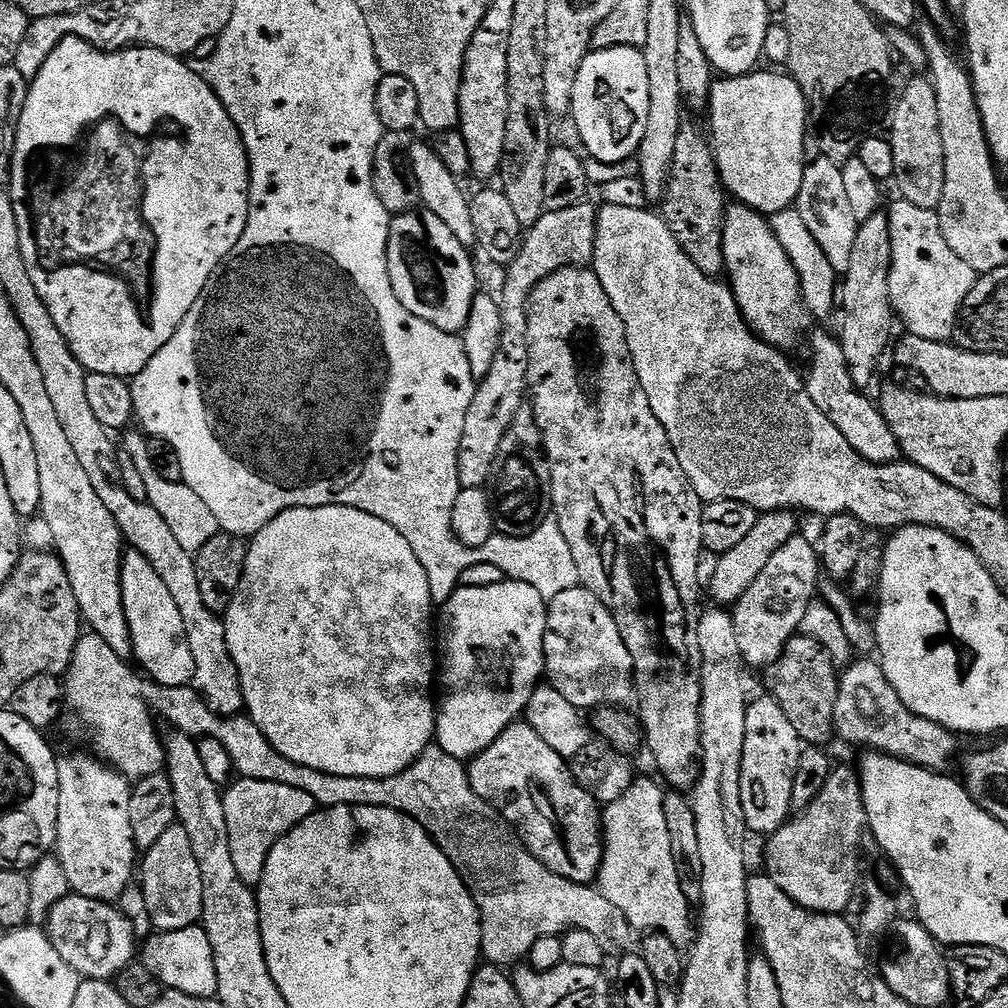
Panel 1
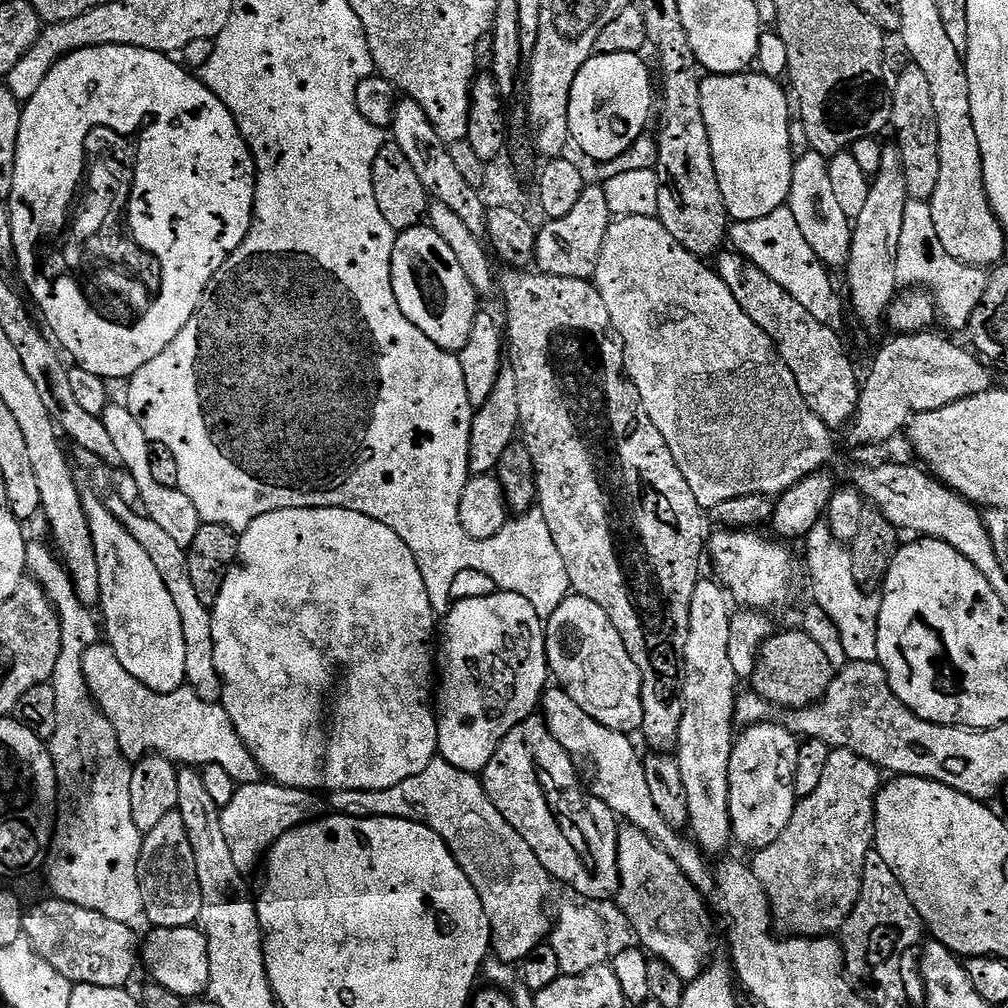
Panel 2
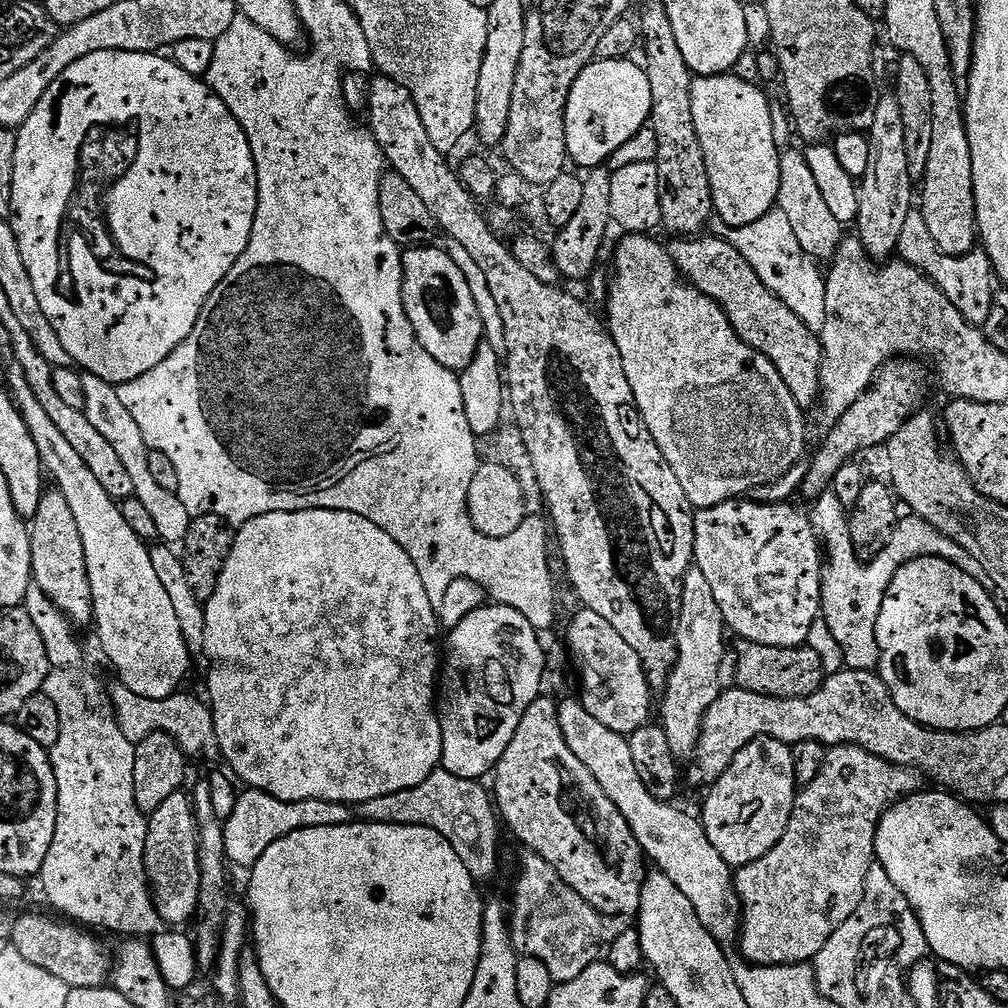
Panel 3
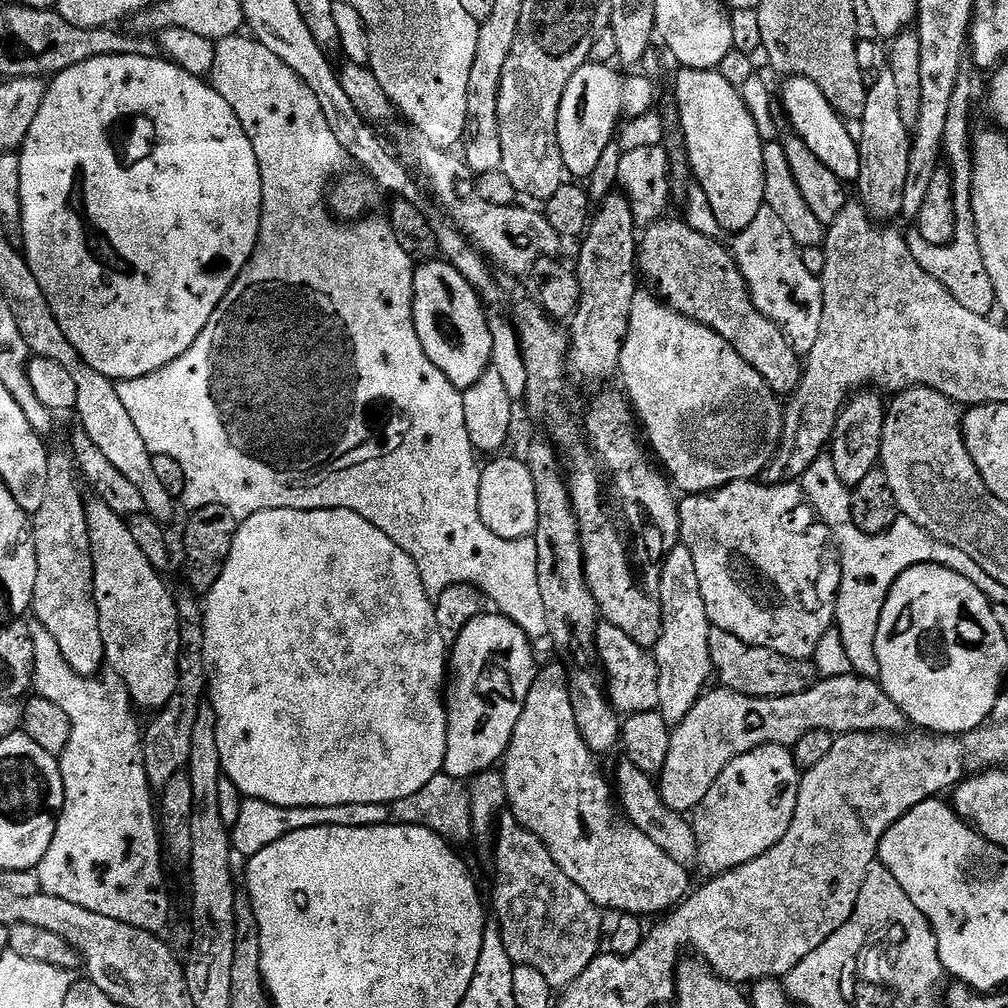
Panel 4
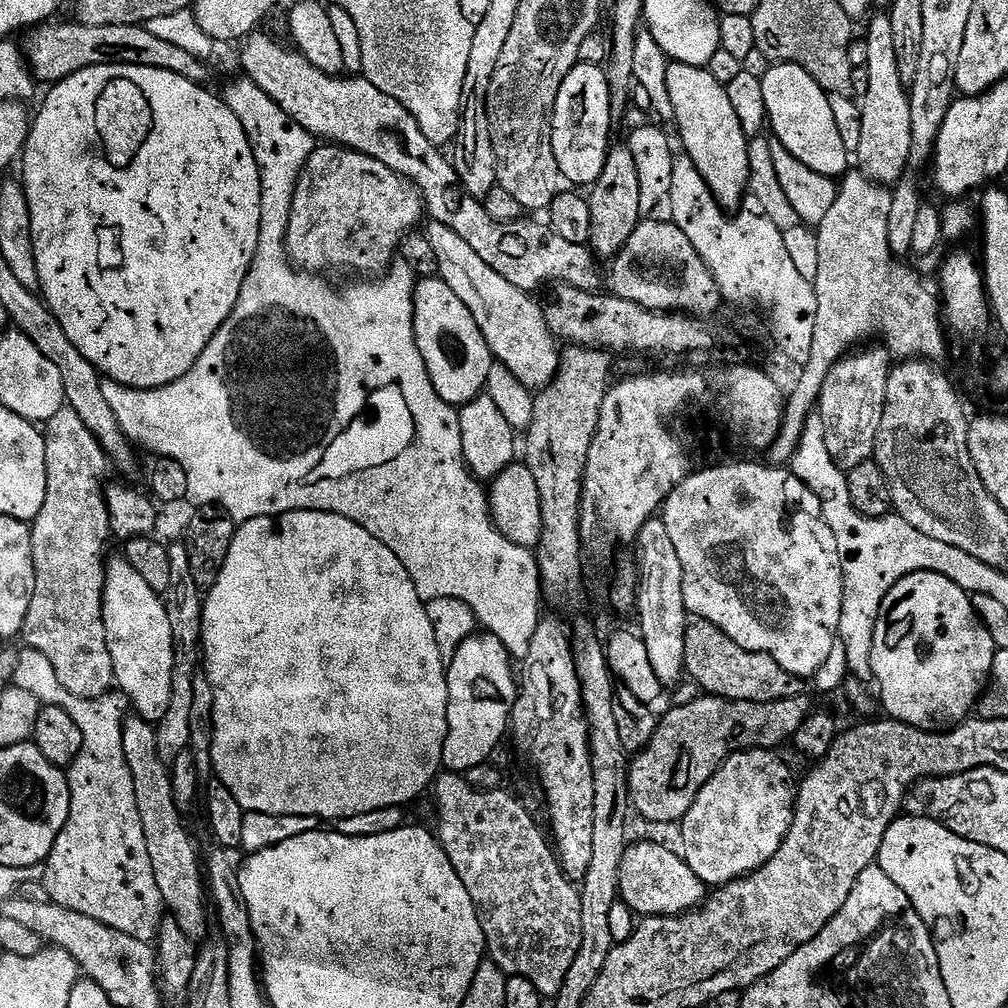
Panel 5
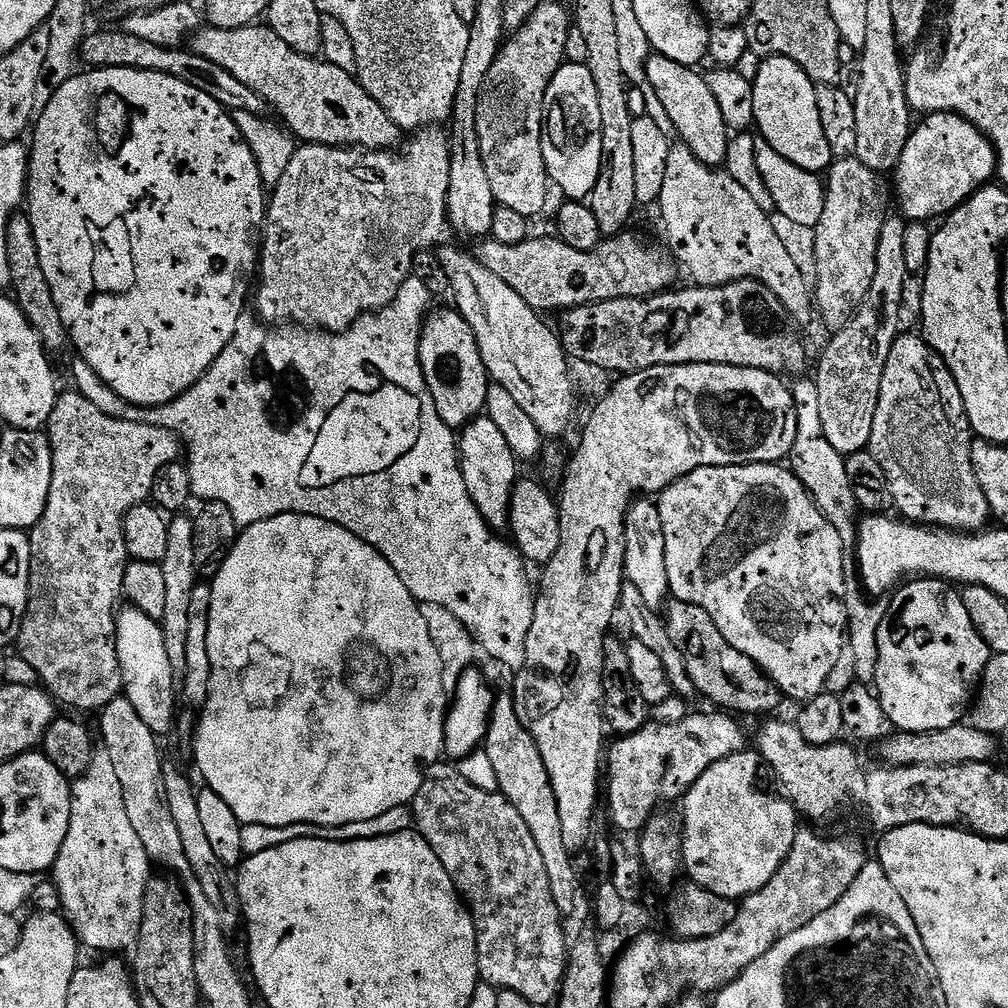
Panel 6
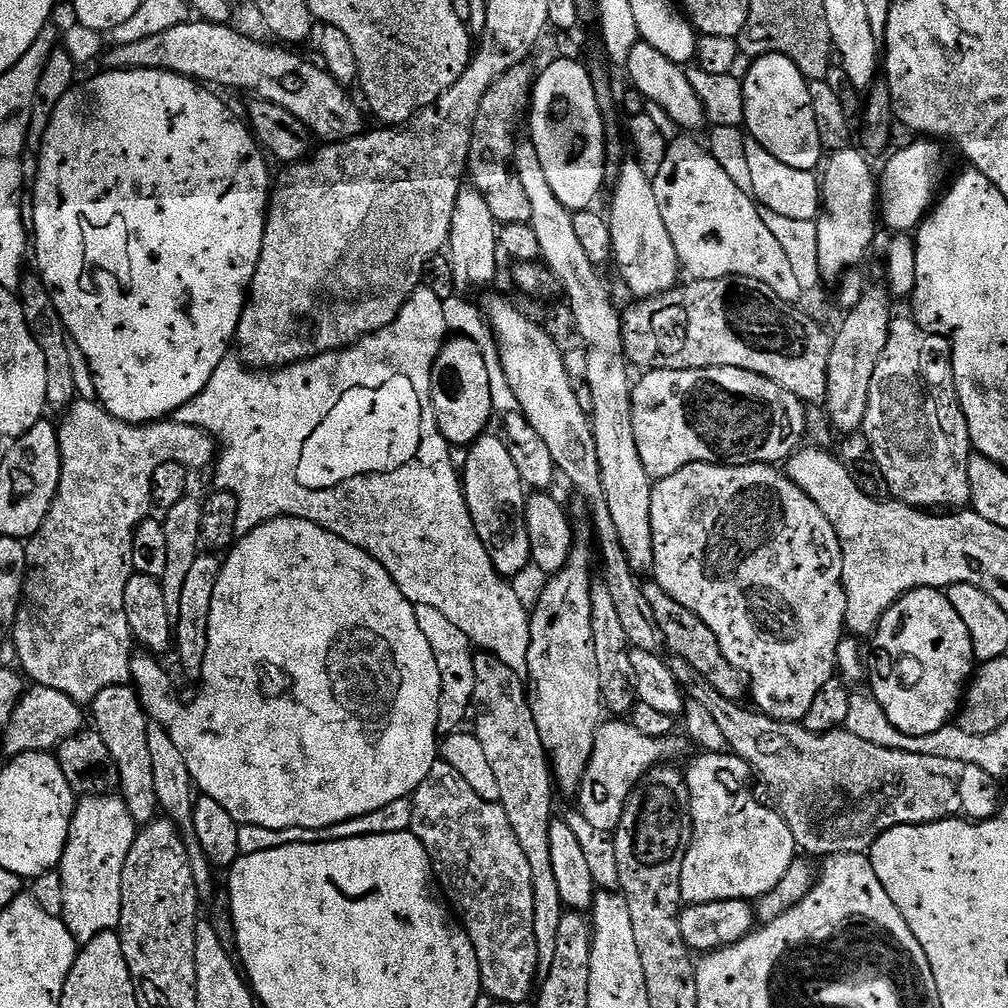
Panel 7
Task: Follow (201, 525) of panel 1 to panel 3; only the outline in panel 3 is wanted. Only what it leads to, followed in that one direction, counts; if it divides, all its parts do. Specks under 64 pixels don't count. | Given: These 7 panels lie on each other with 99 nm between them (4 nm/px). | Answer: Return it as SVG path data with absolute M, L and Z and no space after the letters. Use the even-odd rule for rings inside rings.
M82 375L84 386L84 407L82 411L88 415L106 442L114 446L118 453L118 458L126 465L126 470L130 473L130 478L134 482L135 497L140 499L146 506L147 512L154 518L155 525L158 526L158 537L163 543L169 546L179 545L185 538L192 525L193 516L188 513L186 506L182 506L180 497L170 490L162 490L158 482L154 482L154 474L150 474L150 462L148 453L150 451L148 443L142 438L142 430L138 428L138 422L130 416L130 410L122 406L122 398L118 398L116 388L108 384L97 376Z

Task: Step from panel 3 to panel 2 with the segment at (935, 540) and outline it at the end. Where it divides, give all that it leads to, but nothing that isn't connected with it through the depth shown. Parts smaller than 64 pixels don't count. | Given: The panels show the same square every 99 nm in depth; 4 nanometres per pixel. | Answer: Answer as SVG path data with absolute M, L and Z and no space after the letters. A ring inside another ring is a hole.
M821 522L814 526L814 530L810 530L802 547L804 556L808 559L808 580L812 583L811 599L822 610L826 610L830 622L838 626L838 638L842 638L846 658L849 662L877 662L880 596L869 594L858 582L854 582L849 545L834 538L830 526L826 522Z

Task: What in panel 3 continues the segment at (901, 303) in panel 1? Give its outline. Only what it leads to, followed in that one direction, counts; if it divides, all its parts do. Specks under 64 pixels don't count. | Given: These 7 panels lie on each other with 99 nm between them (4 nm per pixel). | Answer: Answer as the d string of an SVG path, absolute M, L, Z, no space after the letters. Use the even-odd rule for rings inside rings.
M919 210L906 214L906 222L902 226L902 235L898 238L896 250L899 259L914 266L940 287L942 294L946 294L946 298L950 298L950 302L958 306L958 314L962 314L966 322L983 326L990 318L992 303L998 291L998 281L990 258L983 250L973 250L965 256L951 256L938 250L938 242L934 242L934 237L926 226L926 218Z

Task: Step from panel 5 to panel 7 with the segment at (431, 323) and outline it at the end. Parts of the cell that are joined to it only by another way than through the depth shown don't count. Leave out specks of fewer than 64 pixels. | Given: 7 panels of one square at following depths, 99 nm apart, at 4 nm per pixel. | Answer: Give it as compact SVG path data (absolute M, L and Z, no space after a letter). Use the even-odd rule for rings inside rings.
M453 335L445 340L432 371L432 405L438 422L438 430L449 445L472 443L489 431L488 423L494 417L490 398L490 374L486 370L486 358L469 336Z

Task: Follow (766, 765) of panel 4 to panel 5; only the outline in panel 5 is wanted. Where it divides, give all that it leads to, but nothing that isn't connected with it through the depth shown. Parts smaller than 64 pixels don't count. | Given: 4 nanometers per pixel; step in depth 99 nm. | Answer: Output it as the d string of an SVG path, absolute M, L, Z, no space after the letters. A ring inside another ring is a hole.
M752 748L749 752L736 752L729 760L725 760L716 773L702 786L698 798L684 815L680 828L680 840L684 843L682 855L684 861L702 878L705 886L719 886L740 880L757 872L774 854L778 854L778 846L786 838L796 817L796 789L797 777L792 777L786 761L780 757L781 753L767 748Z

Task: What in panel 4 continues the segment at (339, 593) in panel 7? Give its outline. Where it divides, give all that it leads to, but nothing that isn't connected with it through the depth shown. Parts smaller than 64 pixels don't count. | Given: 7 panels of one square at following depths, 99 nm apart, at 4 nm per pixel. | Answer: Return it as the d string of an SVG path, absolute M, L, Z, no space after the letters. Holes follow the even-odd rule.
M92 498L86 503L86 522L90 530L90 550L92 551L92 562L94 564L94 598L98 606L98 618L102 630L102 642L104 643L104 659L107 667L121 676L122 681L128 687L133 705L140 707L141 704L144 708L159 710L164 707L166 702L170 702L172 691L176 689L176 663L180 657L180 619L176 613L175 595L171 591L168 593L168 588L164 585L164 576L146 560L146 555L142 554L140 547L134 542L125 517L114 514L114 510L110 510L110 506L106 506L106 502ZM331 508L330 510L262 510L258 514L247 517L237 527L236 537L230 550L230 558L226 558L226 566L214 582L212 589L206 594L203 601L204 609L204 667L208 673L207 699L210 701L216 715L216 729L218 730L218 752L221 771L230 782L237 787L241 797L249 800L261 800L270 802L274 806L286 806L287 808L321 808L322 806L350 806L358 802L374 802L375 804L392 805L398 802L398 798L410 798L430 782L430 778L441 775L444 771L444 759L446 758L446 738L448 737L448 710L445 697L442 695L442 685L446 680L446 645L442 638L442 630L438 630L438 618L433 597L422 586L422 578L418 574L418 566L414 566L414 558L402 550L378 526L366 522L362 514L354 514L350 510Z

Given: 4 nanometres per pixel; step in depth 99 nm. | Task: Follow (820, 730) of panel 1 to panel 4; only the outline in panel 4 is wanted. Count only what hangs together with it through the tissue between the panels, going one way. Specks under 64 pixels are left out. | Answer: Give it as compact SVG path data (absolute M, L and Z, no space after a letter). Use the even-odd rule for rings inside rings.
M717 628L712 629L708 645L715 679L732 692L754 698L782 698L802 694L816 685L816 665L811 660L786 658L786 654L778 654L762 646L750 646L734 638L734 634L726 634L726 630Z

